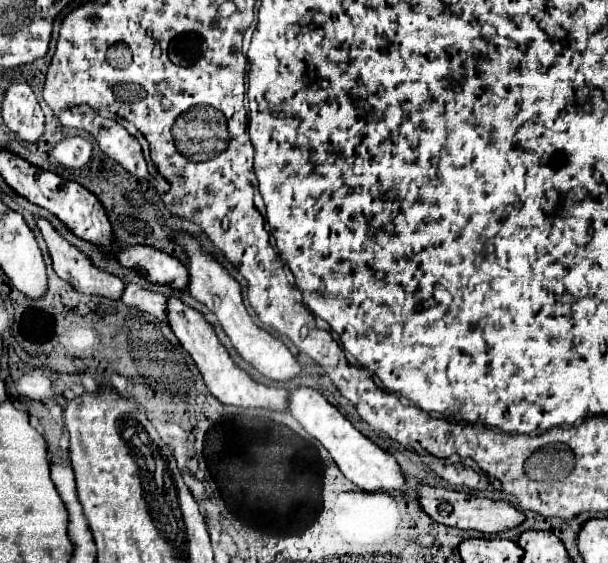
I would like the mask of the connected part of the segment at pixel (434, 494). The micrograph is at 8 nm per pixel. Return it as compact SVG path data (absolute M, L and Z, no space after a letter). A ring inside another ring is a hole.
M420 484L418 492L420 492L420 506L424 508L424 512L432 520L446 524L446 526L454 526L454 528L462 528L462 530L478 530L478 532L486 532L486 534L498 534L502 530L516 528L526 520L526 516L518 508L514 508L512 504L508 504L504 500L472 496L466 492L452 492L446 488L434 488L434 486L426 486L426 484Z

